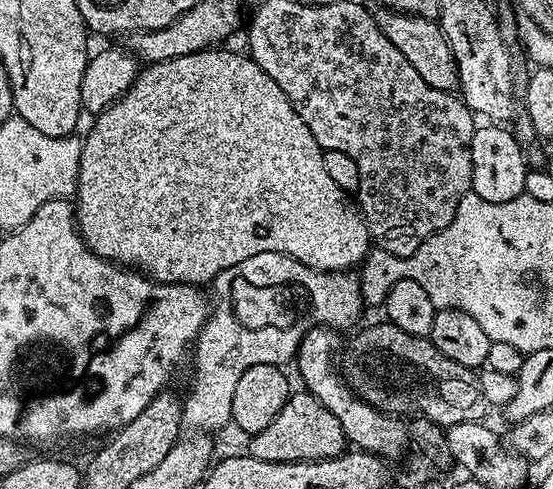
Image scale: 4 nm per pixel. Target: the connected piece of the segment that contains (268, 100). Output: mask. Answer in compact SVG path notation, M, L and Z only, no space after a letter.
M207 49L188 53L184 57L172 57L172 61L160 61L143 66L134 79L134 84L108 109L93 120L90 132L82 139L80 173L76 192L76 218L78 234L101 259L131 268L155 283L188 283L191 285L213 284L218 274L240 265L256 253L282 253L290 255L313 270L349 272L357 268L372 250L372 240L362 211L352 198L351 192L340 189L324 170L323 150L312 137L308 125L292 109L292 101L284 97L284 89L256 65L249 54L238 51Z

